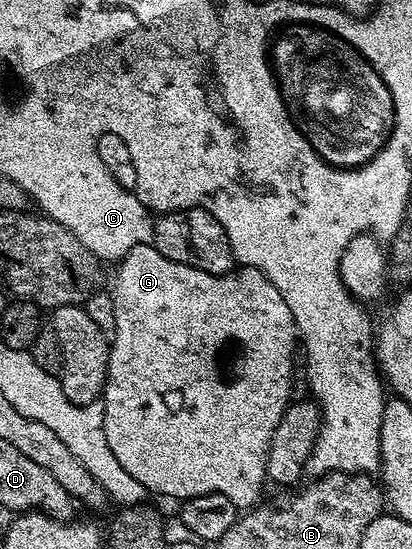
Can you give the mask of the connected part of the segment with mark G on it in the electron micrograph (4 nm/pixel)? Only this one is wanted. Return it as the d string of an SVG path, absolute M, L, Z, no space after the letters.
M152 244L133 247L118 262L117 268L119 274L115 277L113 288L117 327L115 336L109 341L111 354L101 398L105 411L105 439L109 439L109 448L113 450L113 455L117 455L121 467L133 475L136 486L144 485L155 493L178 499L224 493L233 499L236 509L246 511L252 508L262 498L259 496L267 481L267 452L271 450L273 431L289 404L287 396L291 393L291 360L295 357L295 349L297 353L295 320L285 299L281 299L281 291L277 291L265 274L256 269L236 267L229 273L213 275L185 267L185 263L173 263L173 259L165 259L165 255L161 255L161 251L157 251Z

